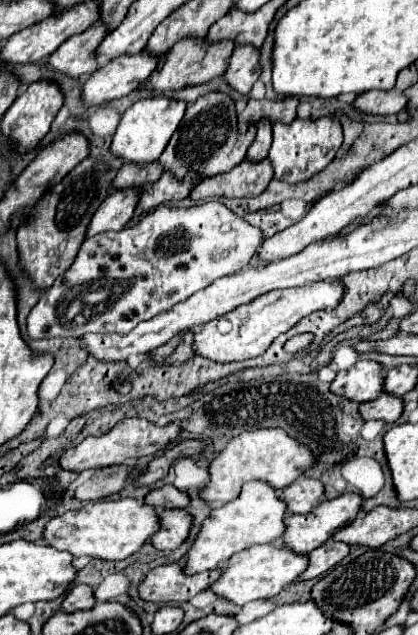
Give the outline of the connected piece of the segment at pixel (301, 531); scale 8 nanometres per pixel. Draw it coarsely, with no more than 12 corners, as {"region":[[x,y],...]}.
{"region":[[345,492],[309,514],[285,516],[283,544],[307,554],[357,518]]}

